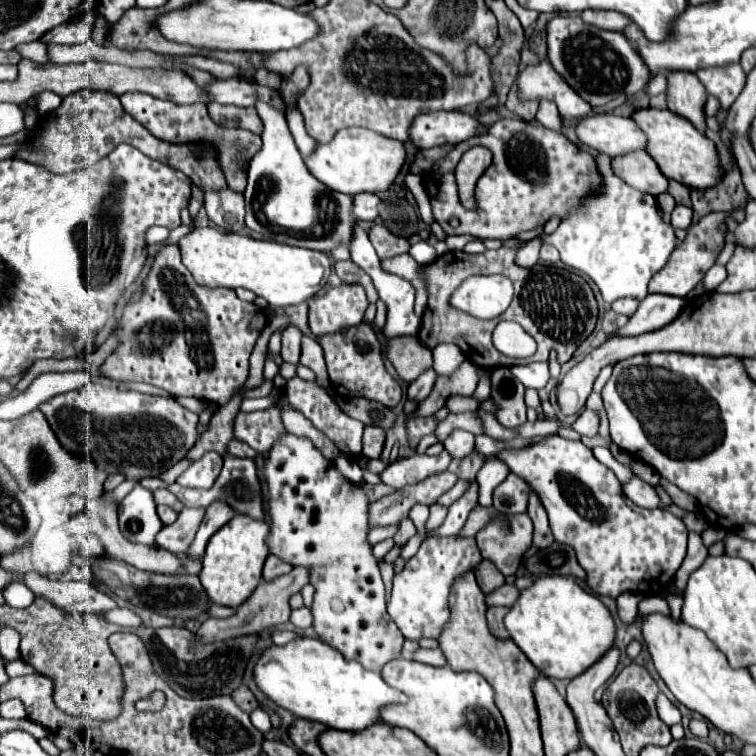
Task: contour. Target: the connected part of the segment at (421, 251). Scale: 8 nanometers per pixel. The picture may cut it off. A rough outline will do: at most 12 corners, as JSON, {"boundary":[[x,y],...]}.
{"boundary":[[427,241],[411,245],[409,255],[421,263],[431,263],[437,255]]}

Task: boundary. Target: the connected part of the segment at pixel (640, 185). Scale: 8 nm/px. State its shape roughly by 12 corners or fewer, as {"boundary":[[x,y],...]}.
{"boundary":[[647,151],[613,157],[625,183],[655,197],[669,179]]}

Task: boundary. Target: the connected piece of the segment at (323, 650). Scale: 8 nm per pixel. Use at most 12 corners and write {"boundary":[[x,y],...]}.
{"boundary":[[311,637],[267,649],[255,683],[295,717],[353,733],[407,703]]}

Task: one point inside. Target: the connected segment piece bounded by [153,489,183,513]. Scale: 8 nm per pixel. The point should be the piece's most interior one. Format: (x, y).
(163, 496)

